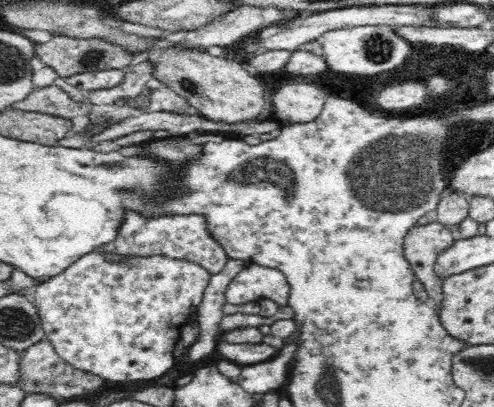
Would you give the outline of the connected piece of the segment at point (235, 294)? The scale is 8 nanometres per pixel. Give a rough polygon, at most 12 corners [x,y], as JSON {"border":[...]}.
{"border":[[249,264],[229,282],[233,306],[265,298],[287,305],[291,283],[277,268]]}

